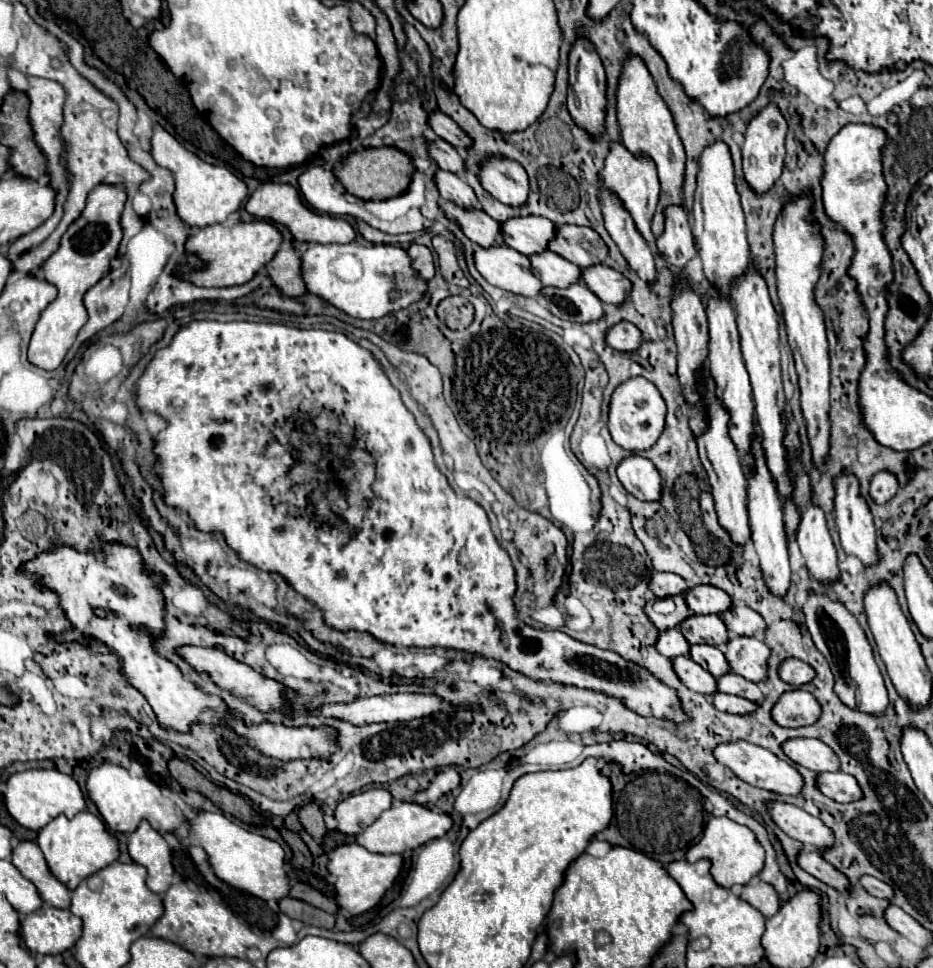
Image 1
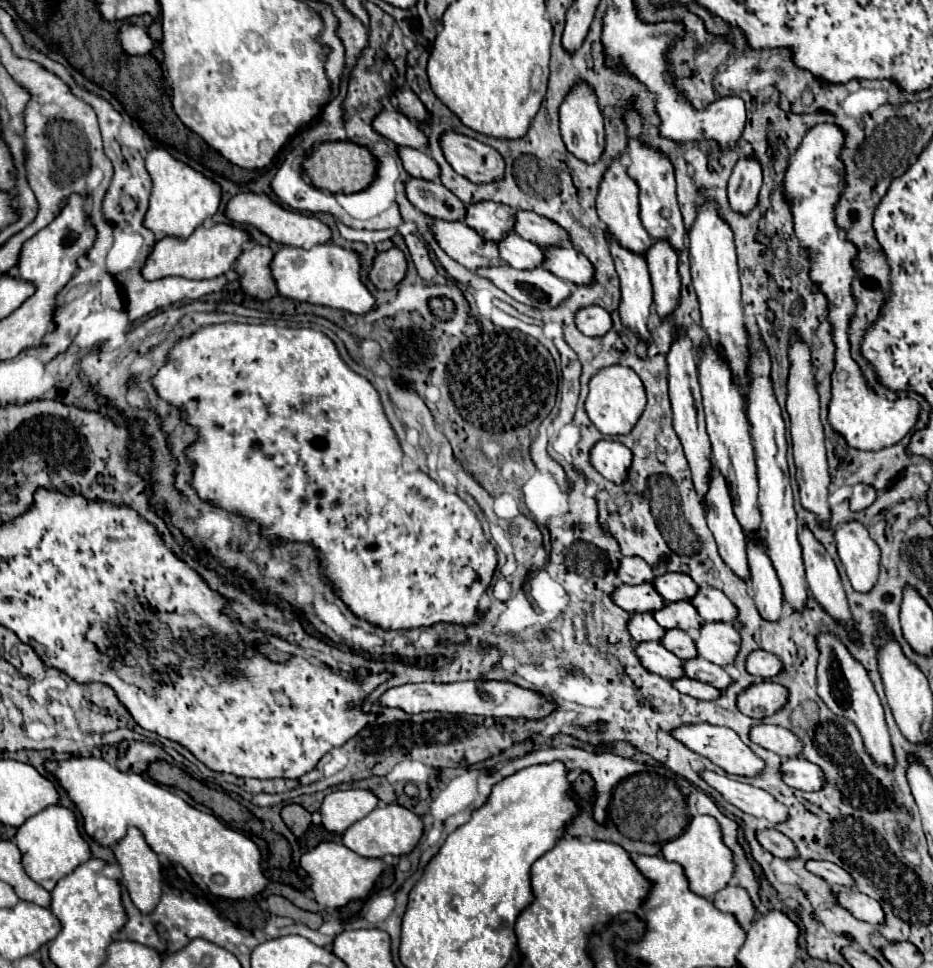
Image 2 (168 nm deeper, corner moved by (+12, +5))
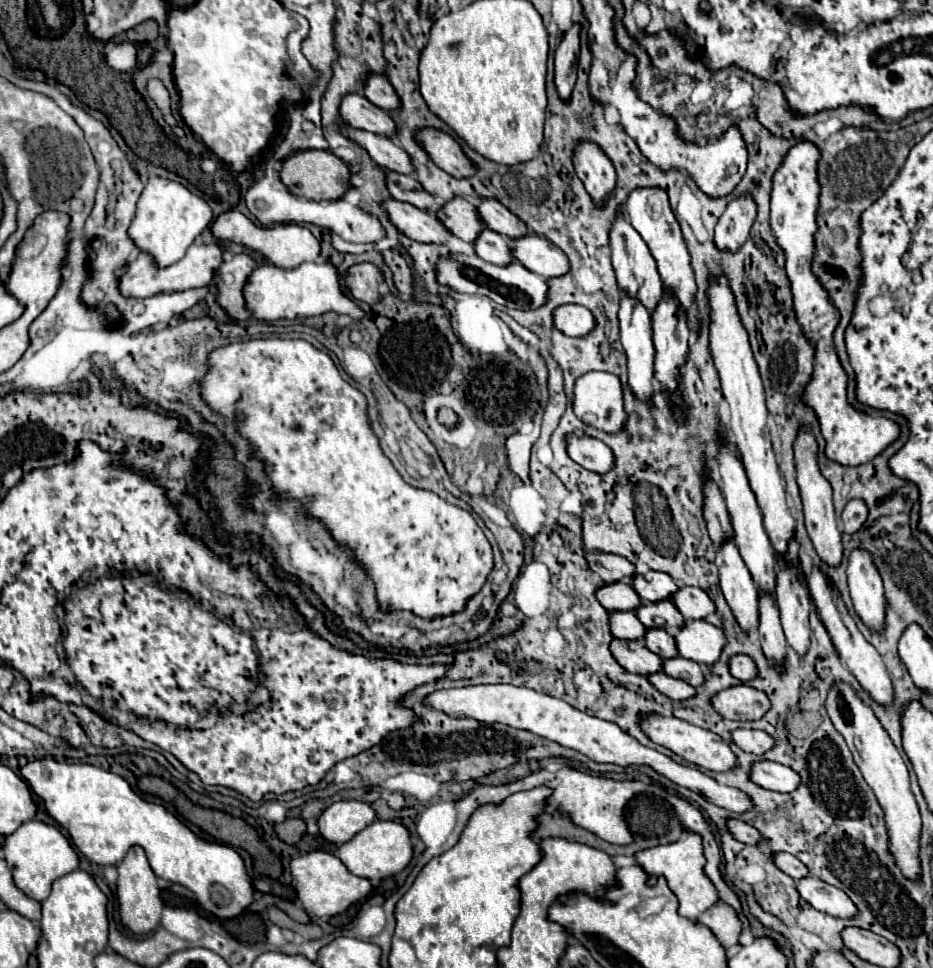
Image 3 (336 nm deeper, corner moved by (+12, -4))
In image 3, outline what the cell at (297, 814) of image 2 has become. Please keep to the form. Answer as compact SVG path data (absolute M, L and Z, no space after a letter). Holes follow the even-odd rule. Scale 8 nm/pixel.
M286 819L282 823L276 823L274 825L274 831L278 833L278 837L288 843L288 845L294 845L302 839L302 835L306 833L306 823L304 819Z

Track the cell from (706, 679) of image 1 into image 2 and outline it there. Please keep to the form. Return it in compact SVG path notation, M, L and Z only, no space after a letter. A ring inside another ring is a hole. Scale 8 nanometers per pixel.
M640 642L634 646L636 656L640 658L640 664L666 680L676 680L684 676L682 660L676 658L672 652L668 652L660 642Z

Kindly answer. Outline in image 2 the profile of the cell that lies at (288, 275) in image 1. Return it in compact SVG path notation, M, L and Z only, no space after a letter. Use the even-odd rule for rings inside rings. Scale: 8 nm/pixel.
M268 246L246 248L236 258L236 272L240 276L240 290L254 300L270 300L276 296L276 282L270 274L274 252Z

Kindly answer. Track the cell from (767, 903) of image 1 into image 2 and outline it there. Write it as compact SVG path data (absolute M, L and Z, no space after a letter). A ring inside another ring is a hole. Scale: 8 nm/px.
M740 886L722 888L720 892L716 892L712 896L712 904L724 914L732 914L738 920L738 924L742 926L742 930L748 930L748 926L756 918L756 910L754 910L746 890Z

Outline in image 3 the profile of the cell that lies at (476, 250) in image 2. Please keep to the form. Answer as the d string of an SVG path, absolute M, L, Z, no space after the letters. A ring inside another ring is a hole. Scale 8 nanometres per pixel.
M388 199L384 207L388 207L388 215L398 231L414 241L446 245L452 239L452 233L436 215L428 215L418 207L410 203L400 203L396 199Z

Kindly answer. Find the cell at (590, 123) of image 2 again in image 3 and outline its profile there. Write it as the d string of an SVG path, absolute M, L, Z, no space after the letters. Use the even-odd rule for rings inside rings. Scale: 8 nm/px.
M580 141L574 147L576 175L596 203L602 203L616 185L616 171L608 155L594 141Z

